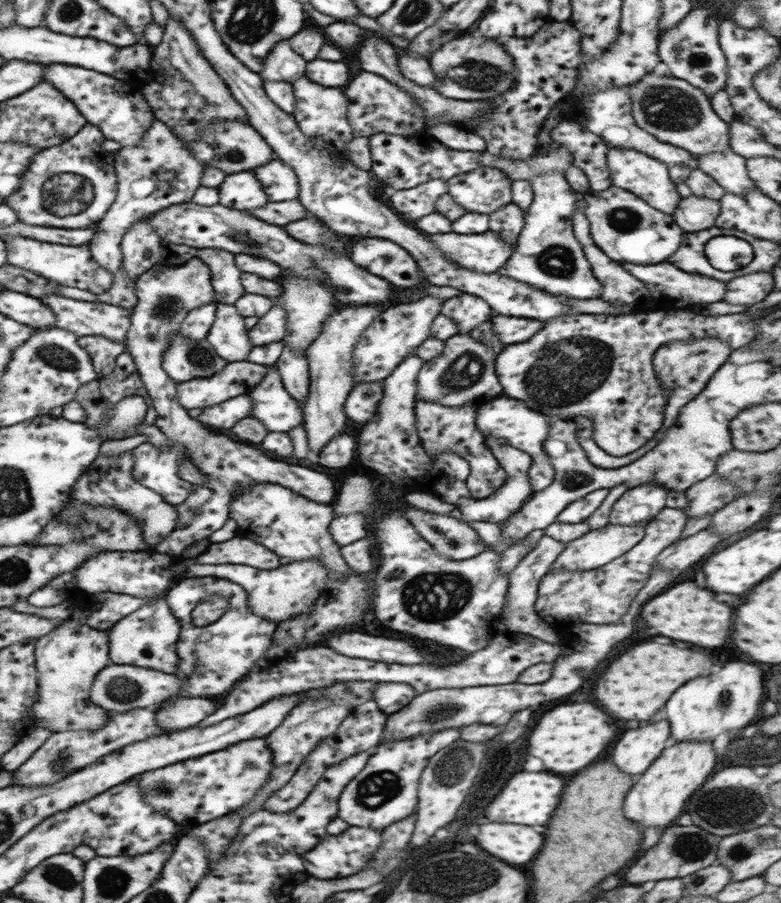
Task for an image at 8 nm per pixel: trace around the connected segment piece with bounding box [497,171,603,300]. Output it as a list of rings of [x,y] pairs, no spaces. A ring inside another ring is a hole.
[[[558,171],[539,174],[527,181],[532,185],[533,201],[525,212],[525,223],[511,257],[497,273],[561,297],[600,299],[603,286],[596,280],[573,231],[573,214],[581,194]]]

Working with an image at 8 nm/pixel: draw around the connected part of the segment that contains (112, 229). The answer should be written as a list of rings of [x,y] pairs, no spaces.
[[[155,120],[149,129],[144,131],[141,141],[136,146],[124,146],[114,153],[112,162],[117,172],[117,197],[110,205],[108,212],[102,217],[97,225],[97,235],[88,245],[92,258],[102,267],[107,268],[108,272],[113,273],[113,285],[110,289],[102,294],[97,295],[100,302],[121,306],[122,308],[132,309],[137,303],[135,290],[136,276],[129,276],[122,268],[122,251],[120,243],[124,233],[137,221],[149,214],[153,214],[163,208],[172,206],[173,204],[190,203],[196,189],[201,186],[200,177],[205,167],[202,167],[194,155],[183,146],[182,139],[178,137],[172,128],[166,123]]]

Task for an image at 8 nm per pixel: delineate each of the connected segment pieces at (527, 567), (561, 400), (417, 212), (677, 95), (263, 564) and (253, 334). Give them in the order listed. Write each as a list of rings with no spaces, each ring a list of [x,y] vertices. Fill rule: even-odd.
[[[544,534],[537,542],[536,548],[522,558],[512,572],[509,572],[509,585],[505,605],[501,610],[501,620],[503,620],[503,624],[505,624],[505,628],[507,628],[508,631],[526,633],[549,643],[558,643],[559,637],[555,632],[555,627],[543,621],[543,619],[536,614],[535,602],[539,582],[543,576],[549,572],[550,565],[564,548],[566,548],[566,543],[558,542],[550,538],[547,534]]]
[[[638,308],[631,313],[624,315],[603,315],[603,314],[572,314],[565,317],[551,318],[549,321],[544,322],[544,328],[541,328],[534,334],[530,340],[526,342],[520,342],[520,344],[510,344],[506,346],[498,358],[496,358],[495,374],[498,374],[500,378],[499,382],[504,389],[504,392],[510,396],[510,398],[516,398],[516,400],[522,400],[526,402],[526,406],[530,410],[536,410],[536,412],[542,412],[542,414],[548,414],[548,416],[566,416],[566,418],[574,418],[574,416],[585,416],[589,421],[592,421],[591,439],[602,450],[612,454],[612,456],[624,456],[624,454],[630,454],[638,450],[641,446],[644,446],[654,435],[656,431],[660,431],[664,422],[664,409],[668,400],[668,396],[664,395],[664,389],[662,389],[658,375],[653,368],[654,354],[659,348],[674,342],[675,340],[691,340],[694,342],[699,338],[706,338],[711,336],[712,338],[719,338],[730,345],[731,350],[736,350],[746,346],[748,342],[751,342],[752,338],[756,336],[756,324],[742,316],[742,314],[726,314],[726,316],[700,316],[698,313],[692,314],[692,312],[684,312],[684,310],[658,310],[658,312],[650,312],[650,310]]]
[[[435,178],[414,188],[390,191],[388,205],[404,220],[415,222],[435,211],[435,200],[447,192],[446,180]]]
[[[645,74],[629,86],[631,113],[637,125],[665,142],[697,156],[731,149],[729,124],[712,109],[709,97],[689,82],[673,76]]]
[[[232,538],[221,543],[210,543],[207,551],[201,553],[197,561],[202,564],[221,565],[232,563],[256,567],[258,570],[272,570],[278,568],[280,557],[269,548],[256,544],[246,538]]]
[[[275,302],[275,305],[261,316],[253,328],[248,331],[250,342],[253,346],[267,345],[282,341],[286,334],[286,313]]]

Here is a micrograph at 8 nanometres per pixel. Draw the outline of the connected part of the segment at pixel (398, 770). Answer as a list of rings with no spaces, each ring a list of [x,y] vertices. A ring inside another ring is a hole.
[[[447,728],[413,736],[410,740],[380,744],[376,754],[369,756],[364,768],[348,784],[338,797],[337,817],[350,827],[373,828],[383,831],[387,826],[404,820],[415,812],[418,804],[418,783],[428,761],[446,746],[460,739],[461,728]]]

